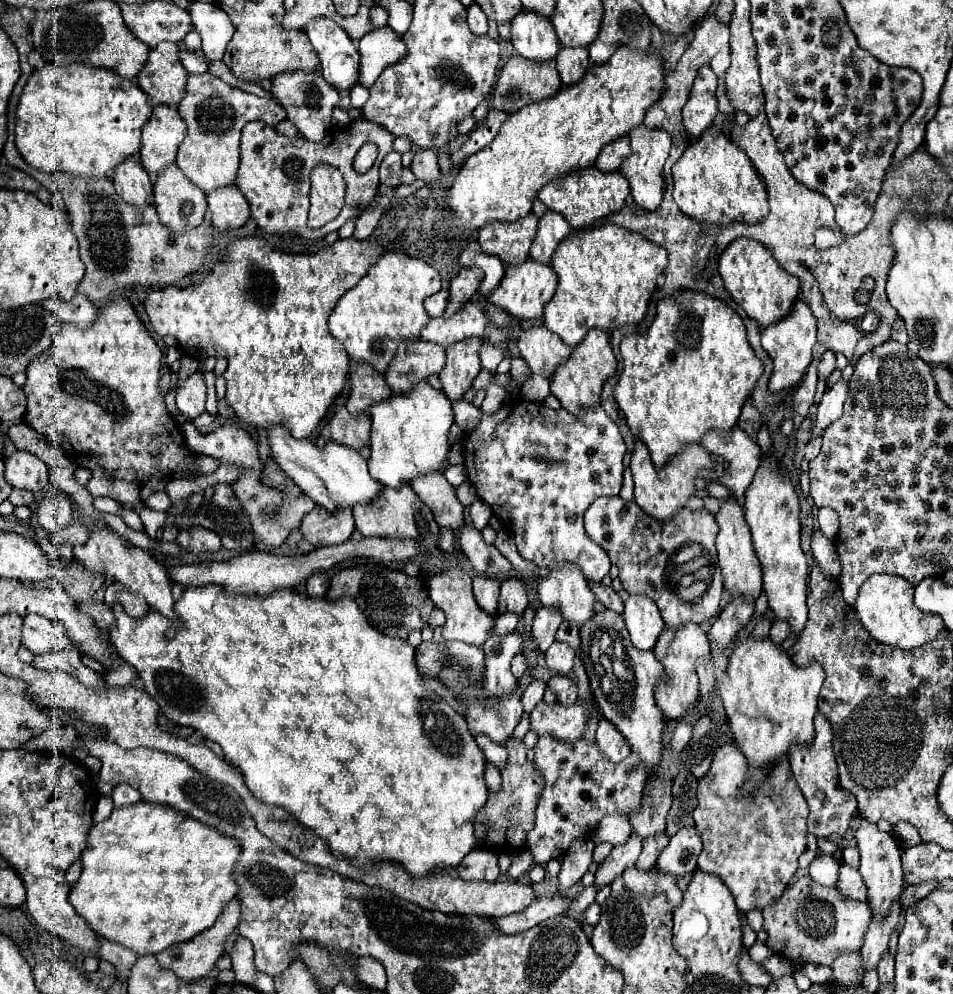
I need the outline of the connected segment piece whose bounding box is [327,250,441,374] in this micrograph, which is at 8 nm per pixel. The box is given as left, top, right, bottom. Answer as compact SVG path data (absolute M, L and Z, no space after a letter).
M385 250L359 284L339 298L327 320L329 332L345 344L351 360L367 362L383 374L387 364L393 360L399 342L419 338L419 332L429 318L423 308L423 300L439 290L441 276L433 266L421 258Z

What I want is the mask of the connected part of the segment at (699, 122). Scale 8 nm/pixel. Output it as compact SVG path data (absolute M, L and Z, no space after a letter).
M709 64L699 68L699 76L693 82L687 104L683 106L683 126L691 140L697 140L705 128L709 128L717 116L717 76Z

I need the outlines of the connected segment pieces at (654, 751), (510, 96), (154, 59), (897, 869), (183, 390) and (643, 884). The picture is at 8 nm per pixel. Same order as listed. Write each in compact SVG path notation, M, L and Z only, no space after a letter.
M613 610L595 612L581 628L581 660L587 668L595 702L609 722L625 736L631 750L639 752L649 774L661 760L661 732L665 726L663 712L653 700L653 688L663 676L663 666L653 652L639 652L629 638L621 614Z
M511 56L505 66L499 72L497 84L493 88L493 106L497 110L503 110L505 114L513 114L525 104L545 100L553 96L561 88L561 78L555 68L555 62L529 62L523 56Z
M171 42L155 46L147 56L143 72L137 76L137 84L153 104L177 106L185 96L187 84L187 70L179 60L179 46Z
M861 820L857 830L855 830L855 840L857 840L857 848L861 852L861 864L859 864L859 872L867 884L869 890L869 898L867 904L871 906L873 914L885 914L891 906L893 900L899 898L903 886L903 872L901 872L901 850L897 840L889 834L877 828L877 824L871 824L867 820Z
M201 372L189 374L179 386L177 386L177 408L187 420L193 420L195 416L205 412L205 396L207 386Z
M637 866L627 868L627 872L623 872L623 880L625 886L633 892L641 892L647 896L655 892L665 892L671 906L681 902L681 890L677 888L677 880L673 876L663 876L659 868L651 868L651 872L639 872Z

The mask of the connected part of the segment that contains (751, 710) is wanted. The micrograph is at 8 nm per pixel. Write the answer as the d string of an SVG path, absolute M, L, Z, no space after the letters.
M749 636L745 642L739 642L729 656L727 670L719 676L719 696L725 706L725 714L729 718L735 744L747 756L751 766L751 776L743 784L745 792L753 792L759 786L761 776L771 766L771 762L779 760L787 754L793 742L809 744L813 738L813 716L817 712L817 698L821 684L825 680L825 672L821 664L809 664L807 668L797 668L789 658L787 650L781 644L771 642L769 638L755 638Z

